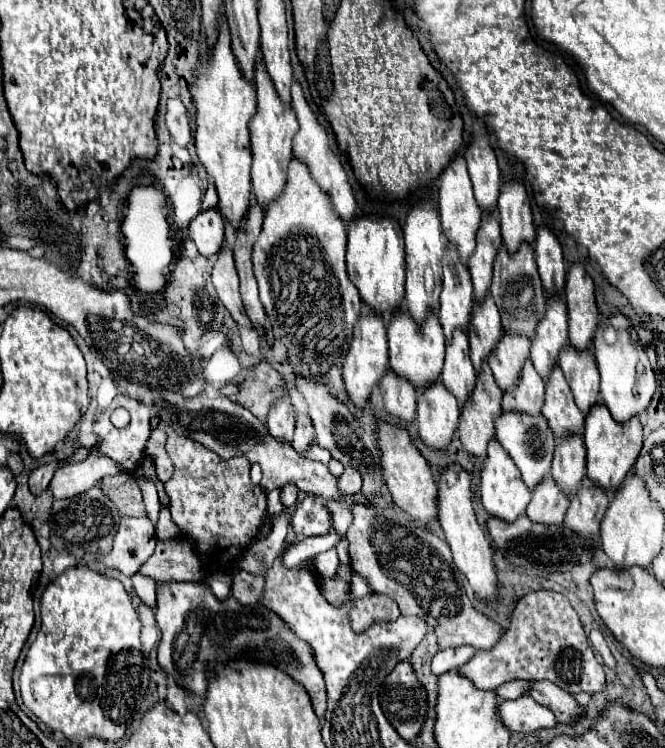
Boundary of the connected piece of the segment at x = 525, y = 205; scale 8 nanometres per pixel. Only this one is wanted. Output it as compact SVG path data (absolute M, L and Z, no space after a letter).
M516 180L502 184L498 198L498 222L508 254L516 254L522 244L534 246L536 228L532 222L532 208L524 184Z

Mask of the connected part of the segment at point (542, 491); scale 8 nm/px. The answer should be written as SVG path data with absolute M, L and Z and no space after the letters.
M546 478L540 486L534 488L526 516L536 524L562 526L568 506L570 500L562 494L552 478Z

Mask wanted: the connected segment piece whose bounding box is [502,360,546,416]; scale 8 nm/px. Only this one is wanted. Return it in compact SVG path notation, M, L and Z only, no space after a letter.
M528 360L522 370L522 378L518 386L508 394L504 394L504 400L502 400L504 412L518 412L518 414L530 414L530 416L542 414L540 410L544 402L544 386L546 386L544 380L538 376L532 362Z

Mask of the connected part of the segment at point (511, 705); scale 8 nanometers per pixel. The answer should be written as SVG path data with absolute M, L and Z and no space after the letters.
M520 696L516 700L504 700L498 704L498 718L506 730L512 732L534 732L540 728L556 726L556 718L552 710L538 704L530 696Z

